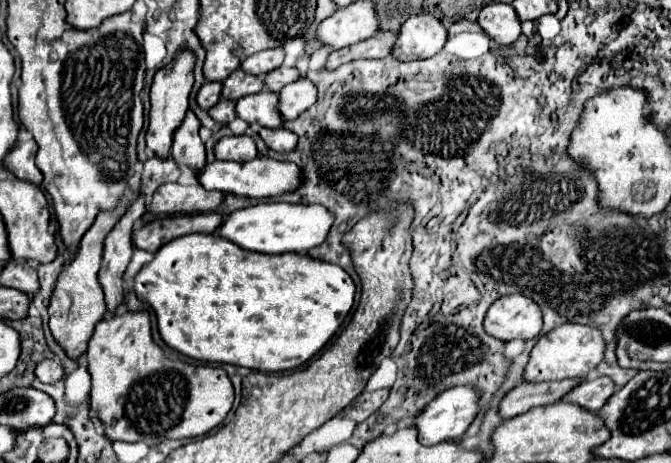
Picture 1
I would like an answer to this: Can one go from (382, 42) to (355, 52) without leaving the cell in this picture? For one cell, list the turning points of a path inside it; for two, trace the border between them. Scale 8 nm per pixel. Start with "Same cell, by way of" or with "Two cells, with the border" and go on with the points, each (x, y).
Same cell, by way of (358, 50)

